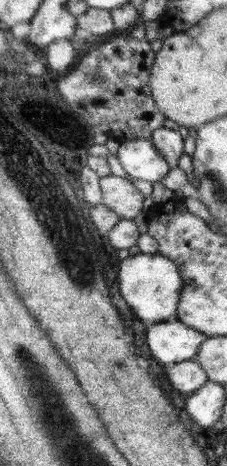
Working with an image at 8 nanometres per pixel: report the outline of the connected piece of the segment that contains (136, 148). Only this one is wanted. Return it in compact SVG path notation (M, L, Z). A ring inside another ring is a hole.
M149 139L119 142L116 158L126 175L148 183L160 181L169 170L164 158L156 152Z

